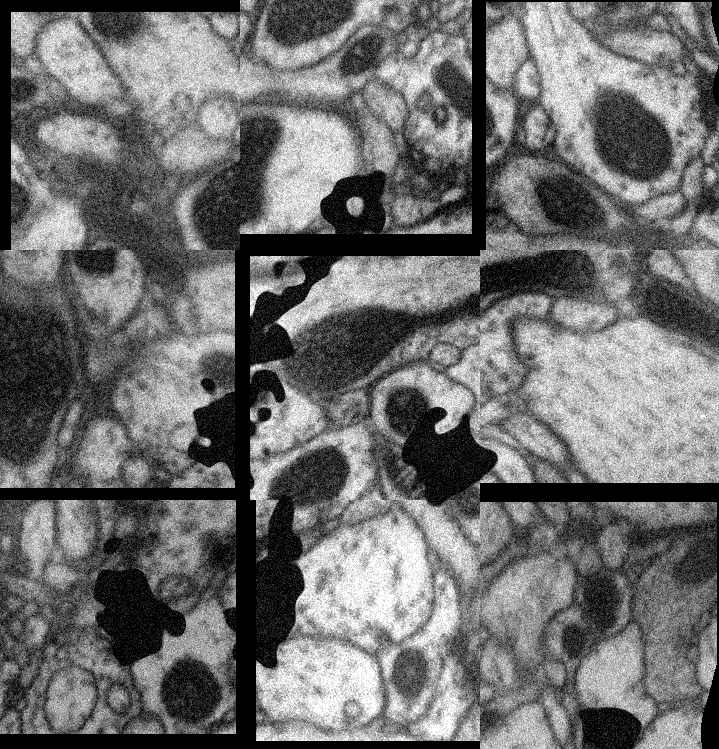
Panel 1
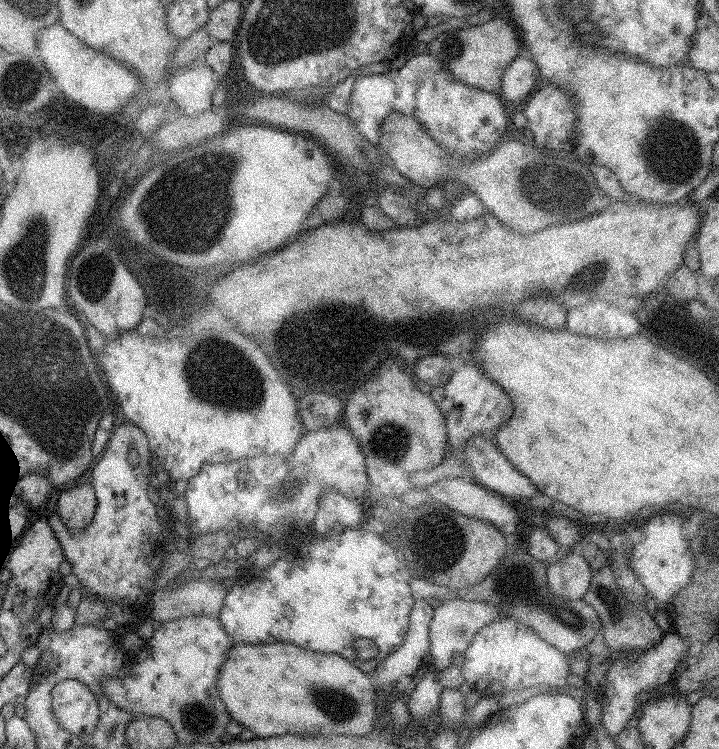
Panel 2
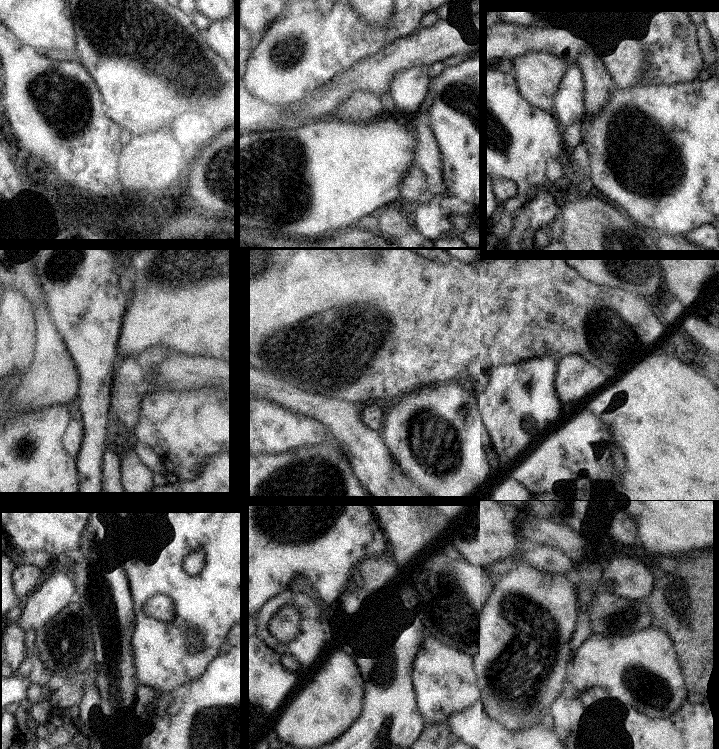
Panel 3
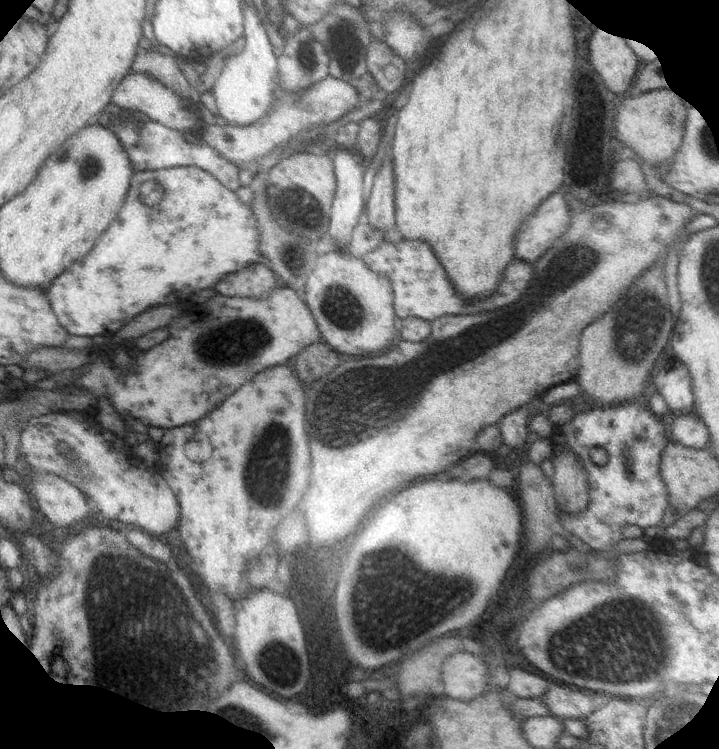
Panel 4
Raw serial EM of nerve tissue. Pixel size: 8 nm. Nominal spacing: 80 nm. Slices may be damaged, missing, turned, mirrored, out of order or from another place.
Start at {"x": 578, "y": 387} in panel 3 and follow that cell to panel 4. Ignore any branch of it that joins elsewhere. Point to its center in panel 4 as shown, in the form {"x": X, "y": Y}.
{"x": 547, "y": 222}

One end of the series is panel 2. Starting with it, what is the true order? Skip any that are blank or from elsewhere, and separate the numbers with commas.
2, 4, 1, 3

